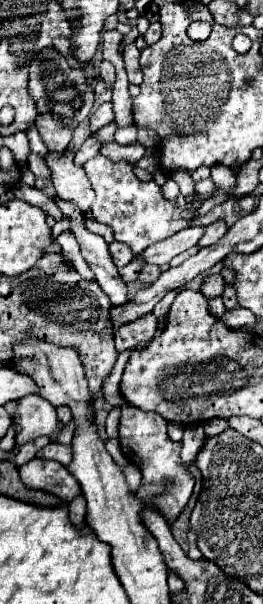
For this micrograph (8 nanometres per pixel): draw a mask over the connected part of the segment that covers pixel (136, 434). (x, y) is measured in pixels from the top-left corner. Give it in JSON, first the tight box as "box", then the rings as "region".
{"box":[120,404,194,522],"region":[[[130,404],[122,406],[122,416],[120,416],[120,446],[122,446],[122,452],[132,464],[136,464],[140,468],[144,484],[162,482],[162,480],[168,480],[168,478],[172,480],[172,484],[168,484],[166,492],[156,498],[156,506],[168,522],[174,522],[174,518],[178,518],[178,514],[182,512],[182,508],[186,506],[186,502],[192,494],[194,478],[190,476],[188,468],[180,460],[180,442],[172,442],[168,438],[166,426],[168,426],[168,422],[160,414],[142,412],[142,410],[138,410],[136,406],[130,406]]]}

